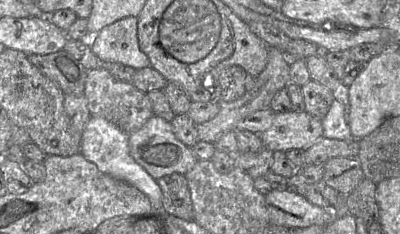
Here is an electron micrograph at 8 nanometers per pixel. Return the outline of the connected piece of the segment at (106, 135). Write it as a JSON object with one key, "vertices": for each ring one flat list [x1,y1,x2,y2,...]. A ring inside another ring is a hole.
{"vertices":[[91,115,81,134,80,153,102,173,125,181,142,193,151,203,152,209,162,210,162,192,157,180,152,178,130,155,128,134,118,126,100,116]]}

